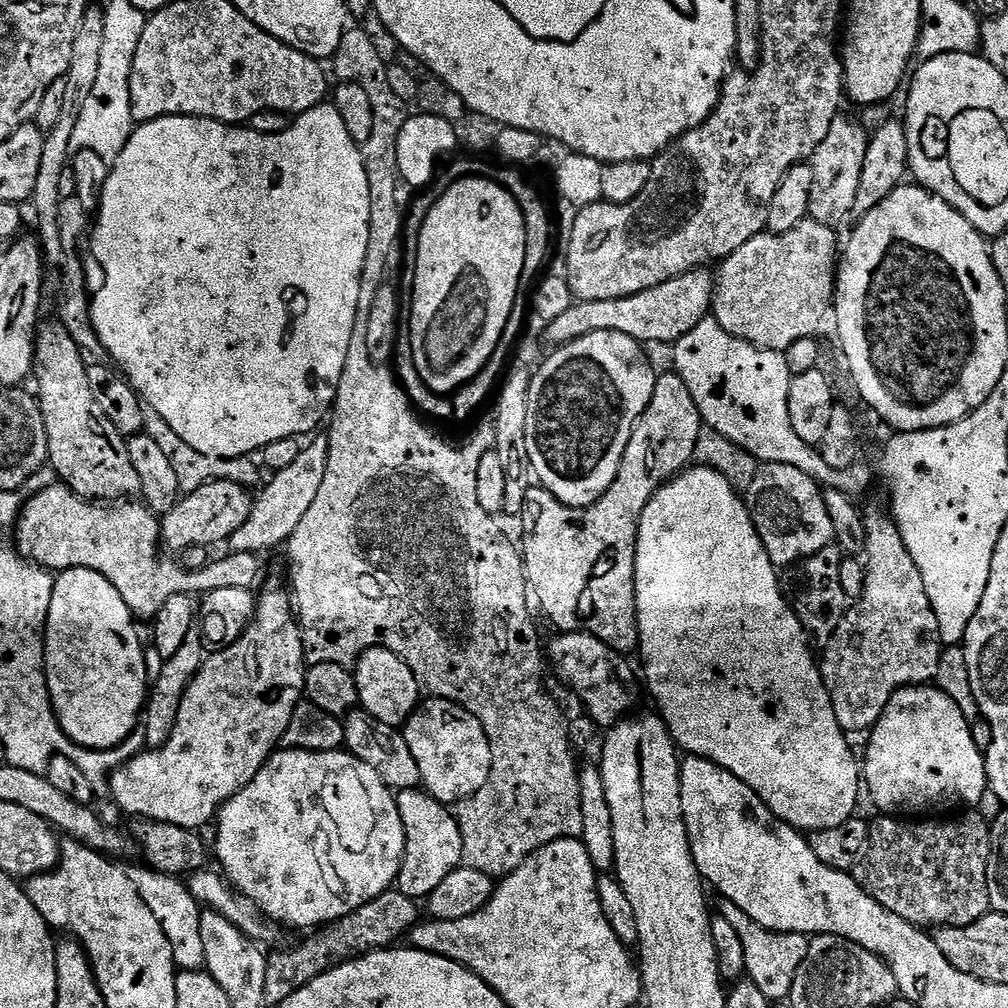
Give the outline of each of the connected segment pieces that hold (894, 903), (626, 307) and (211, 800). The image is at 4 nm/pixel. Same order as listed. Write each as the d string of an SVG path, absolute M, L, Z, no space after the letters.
M892 814L877 815L877 820L874 819L869 823L870 830L870 850L866 850L866 858L862 865L862 883L864 891L867 892L870 898L874 898L874 902L878 902L886 910L890 910L890 914L898 914L898 918L902 918L906 922L915 924L921 930L935 930L937 928L965 928L974 922L978 922L978 918L987 916L992 903L990 902L990 890L988 889L988 865L993 859L994 853L992 850L992 829L989 821L979 814L960 814L957 820L936 820L940 818L897 818Z
M707 267L697 268L695 272L687 272L678 278L670 278L670 282L662 282L662 286L654 286L650 290L642 290L642 294L634 294L626 298L606 298L605 300L576 300L570 310L554 318L546 326L548 340L552 346L563 346L578 338L586 338L586 334L599 332L617 332L639 340L641 345L668 344L675 345L698 322L709 319L712 311L712 293L714 276Z
M260 592L258 603L256 605L256 617L252 619L243 636L238 637L234 643L227 644L225 648L213 651L205 659L204 665L198 670L198 674L190 682L190 686L186 690L186 694L182 698L182 706L178 710L178 722L174 722L174 734L170 734L170 738L161 748L145 750L137 754L133 760L124 764L123 768L113 771L110 776L110 796L116 799L116 804L131 818L139 818L141 820L157 820L158 822L166 822L170 826L182 826L183 828L191 828L193 830L204 830L208 823L217 819L218 813L224 807L230 798L234 798L234 794L238 794L246 786L250 786L250 782L254 782L254 778L258 774L258 770L262 770L265 762L272 757L272 753L281 747L286 730L290 726L290 722L294 718L294 710L296 705L301 703L304 691L304 673L306 671L306 661L304 658L304 634L300 631L300 621L294 611L294 600L291 595L288 596L284 592Z

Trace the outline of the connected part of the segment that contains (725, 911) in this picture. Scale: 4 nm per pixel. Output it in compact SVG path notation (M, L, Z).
M721 899L719 903L719 915L724 916L726 922L730 922L730 926L734 926L738 938L742 938L742 947L746 949L747 979L752 980L754 986L758 986L758 990L762 990L762 994L766 994L768 1000L787 1001L792 995L794 974L798 974L798 966L802 966L803 960L806 959L809 937L797 932L766 930L766 926L758 926L758 922L754 922L750 918L750 914L746 914L746 910L738 910L738 906L734 906L734 902Z

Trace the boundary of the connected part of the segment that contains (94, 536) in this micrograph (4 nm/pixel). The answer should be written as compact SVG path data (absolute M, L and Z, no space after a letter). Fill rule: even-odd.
M63 482L55 483L41 492L34 493L32 497L29 495L24 501L24 507L20 509L20 519L16 521L14 529L14 543L20 555L56 574L71 568L85 568L102 574L111 582L114 590L122 594L122 602L130 606L137 621L155 621L158 610L162 610L162 606L166 606L166 602L169 598L174 598L174 594L192 596L214 590L257 587L256 583L264 572L263 566L260 565L261 557L257 553L229 551L228 556L222 557L221 560L213 559L202 570L190 570L185 568L183 563L176 561L175 564L172 560L163 560L160 557L160 520L156 513L143 503L116 502L111 506L105 506L103 503L84 499Z

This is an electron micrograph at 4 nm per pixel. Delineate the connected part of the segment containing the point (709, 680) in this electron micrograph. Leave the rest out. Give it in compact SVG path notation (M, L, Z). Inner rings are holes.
M692 466L673 480L661 484L642 514L636 535L636 617L640 627L638 656L644 659L644 676L648 679L648 688L660 707L659 715L676 741L677 749L730 770L730 774L756 791L758 798L762 798L764 805L783 824L789 824L801 833L811 834L842 826L842 822L857 815L856 803L860 800L860 792L862 796L862 768L858 756L856 760L848 745L849 737L842 730L838 718L834 718L834 706L824 685L820 665L817 657L812 657L810 637L796 616L789 597L788 600L784 597L780 589L780 576L776 572L779 572L778 566L770 554L766 554L762 538L758 538L758 530L750 518L747 503L721 472L715 472L713 468Z

